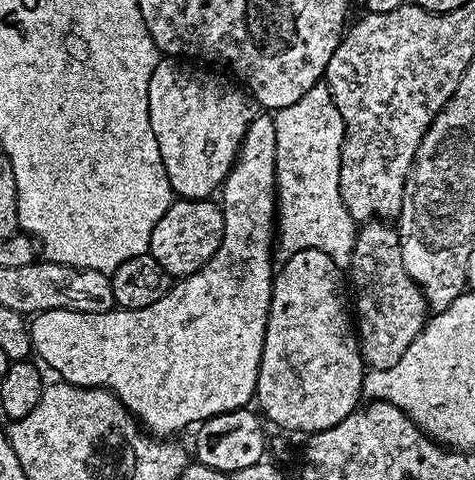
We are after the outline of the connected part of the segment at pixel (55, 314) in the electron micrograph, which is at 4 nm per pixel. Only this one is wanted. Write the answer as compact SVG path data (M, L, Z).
M259 113L255 121L247 129L247 133L241 142L241 152L237 154L237 160L233 162L233 168L229 170L229 176L221 184L219 192L219 206L223 213L223 241L219 241L219 249L195 273L178 278L155 305L147 305L147 309L131 309L123 311L114 309L103 313L87 313L86 311L68 311L67 309L51 309L39 311L32 316L29 323L29 336L33 342L33 350L36 358L46 368L54 371L58 380L70 383L76 387L104 387L106 391L112 391L121 404L129 410L129 414L137 420L138 424L148 434L154 437L173 437L176 431L184 427L192 428L200 425L206 419L222 415L228 411L240 411L248 408L254 402L257 393L257 378L259 377L259 365L263 357L263 341L267 329L267 317L271 309L271 293L273 292L273 276L275 274L275 220L277 218L277 166L275 165L275 121L269 113Z

